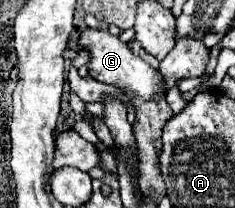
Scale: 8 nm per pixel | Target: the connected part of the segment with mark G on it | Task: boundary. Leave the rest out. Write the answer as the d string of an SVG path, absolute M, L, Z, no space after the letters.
M89 27L83 29L79 39L77 39L77 45L79 45L79 49L89 51L91 59L87 63L87 69L89 69L89 75L95 81L115 85L115 87L121 87L121 89L133 89L143 99L153 99L155 91L161 91L161 93L165 91L165 83L163 83L159 71L153 71L151 67L147 67L147 63L141 57L137 57L129 49L129 45L119 41L119 37L111 35L107 29L105 31L89 29Z

